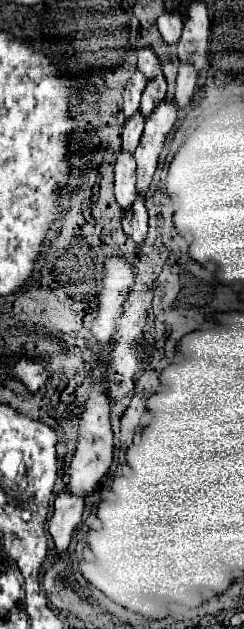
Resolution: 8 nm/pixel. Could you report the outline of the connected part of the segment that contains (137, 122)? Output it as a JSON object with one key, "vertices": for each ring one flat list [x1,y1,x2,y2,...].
{"vertices":[[137,111,137,115,133,115,133,119,127,119,123,125,123,149,125,151,135,151,139,139,141,139,141,131,143,131,143,123,145,117,141,111]]}

